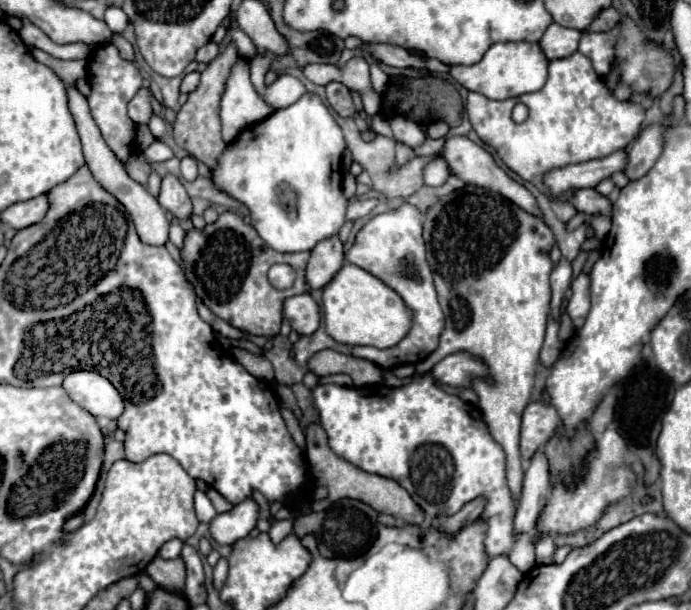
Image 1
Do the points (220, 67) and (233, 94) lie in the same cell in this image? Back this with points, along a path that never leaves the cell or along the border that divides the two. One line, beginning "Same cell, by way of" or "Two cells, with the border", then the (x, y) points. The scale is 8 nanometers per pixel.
Two cells, with the border (227, 144), (222, 139), (221, 134), (220, 101), (224, 94), (230, 71), (234, 63), (241, 60), (242, 57)

